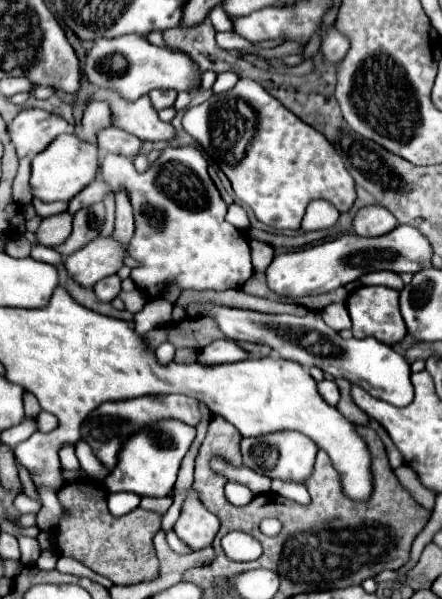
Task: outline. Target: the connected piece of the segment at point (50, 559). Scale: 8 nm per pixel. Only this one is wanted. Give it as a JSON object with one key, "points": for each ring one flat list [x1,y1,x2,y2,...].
{"points":[[44,551,40,555,40,559,36,561,36,567,44,569,44,571,52,571,56,567,56,561,58,561,58,555,54,551]]}

